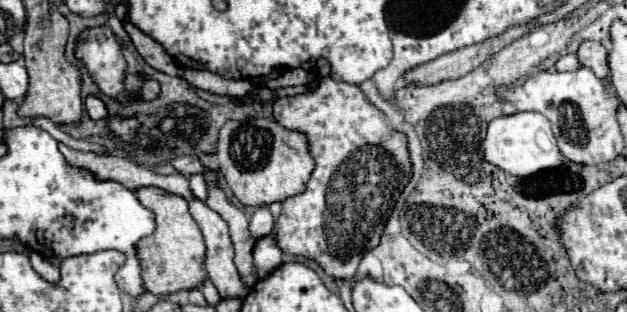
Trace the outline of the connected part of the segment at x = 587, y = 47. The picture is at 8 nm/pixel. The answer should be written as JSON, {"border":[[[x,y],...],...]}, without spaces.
{"border":[[[584,40],[580,46],[578,46],[578,52],[576,52],[578,60],[582,66],[588,66],[598,78],[602,80],[610,80],[610,74],[608,74],[608,60],[606,60],[606,48],[600,44],[600,42],[594,42],[594,40]]]}

